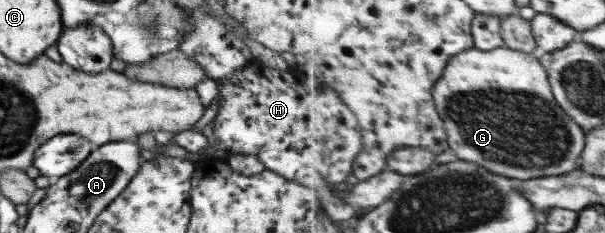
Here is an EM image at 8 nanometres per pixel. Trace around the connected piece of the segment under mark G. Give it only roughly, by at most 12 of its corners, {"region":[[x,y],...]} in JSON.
{"region":[[474,46],[433,98],[451,149],[514,179],[580,168],[537,54]]}

